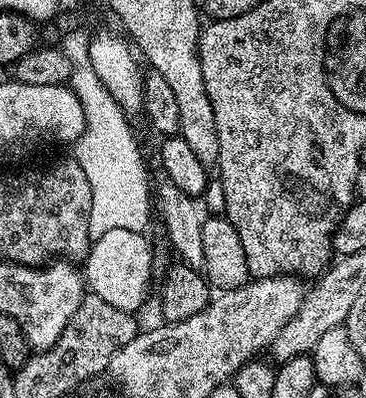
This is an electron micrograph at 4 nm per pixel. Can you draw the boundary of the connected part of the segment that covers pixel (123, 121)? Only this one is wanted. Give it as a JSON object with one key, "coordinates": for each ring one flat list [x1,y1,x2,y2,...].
{"coordinates":[[106,88,76,89,79,102,85,115,85,129,81,137,75,141,75,159,83,166,83,174,87,174,87,183,91,185,91,210,89,211,89,235,96,238,107,234,107,230,135,230,145,232,149,220,149,200,151,204,151,188,149,192,149,176,145,173,145,160,137,146,137,136,129,125,130,117,115,102,115,98]]}

